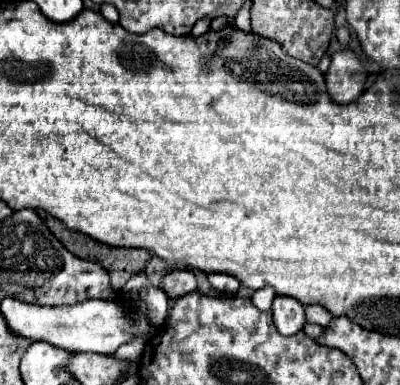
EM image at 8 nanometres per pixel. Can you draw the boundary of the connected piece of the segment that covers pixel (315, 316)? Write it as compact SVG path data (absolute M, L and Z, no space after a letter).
M306 306L304 312L306 312L306 322L318 324L318 326L326 326L332 320L332 316L322 306Z

